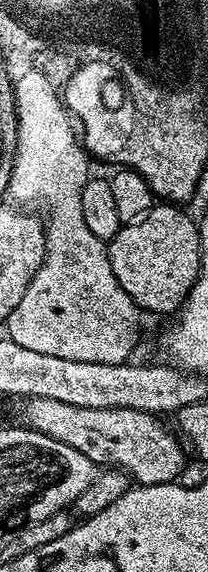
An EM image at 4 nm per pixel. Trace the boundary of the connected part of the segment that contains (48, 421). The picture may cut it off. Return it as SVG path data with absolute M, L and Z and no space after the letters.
M24 398L22 403L23 408L19 411L18 419L22 426L28 427L30 431L45 433L45 437L53 437L53 441L61 441L61 445L70 445L77 449L77 453L85 453L85 457L89 457L89 461L93 461L100 468L127 472L136 484L148 487L174 483L189 461L180 436L172 428L171 432L158 415L120 407L85 409L52 399Z

